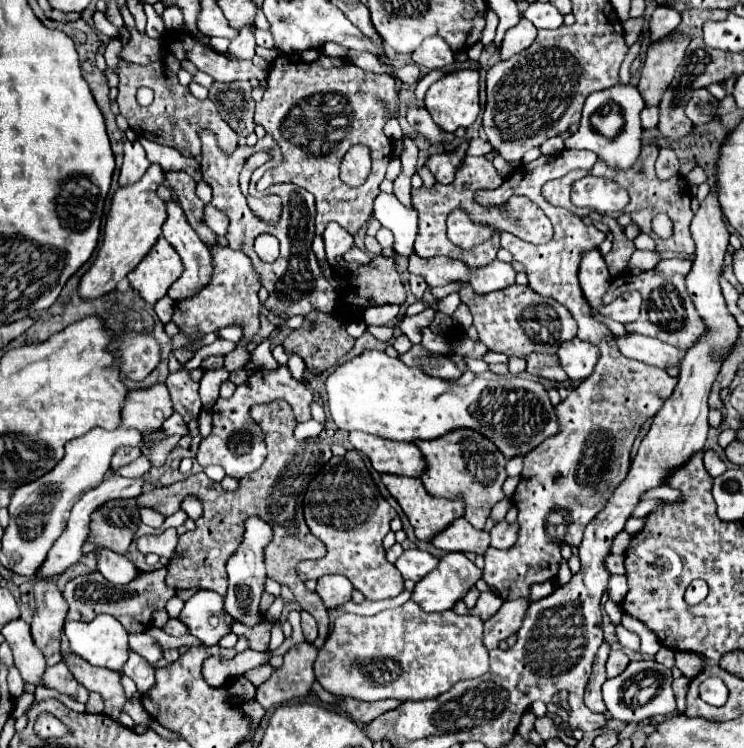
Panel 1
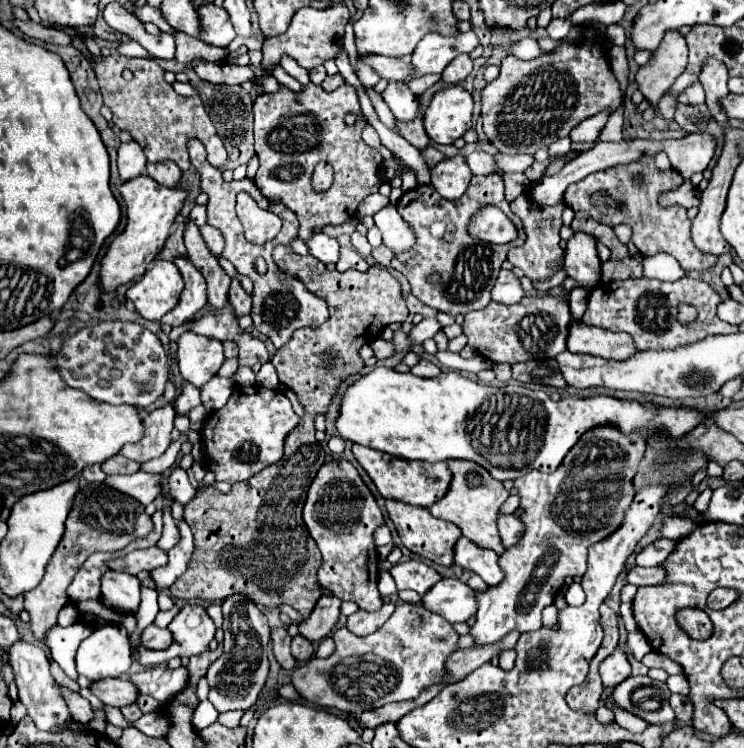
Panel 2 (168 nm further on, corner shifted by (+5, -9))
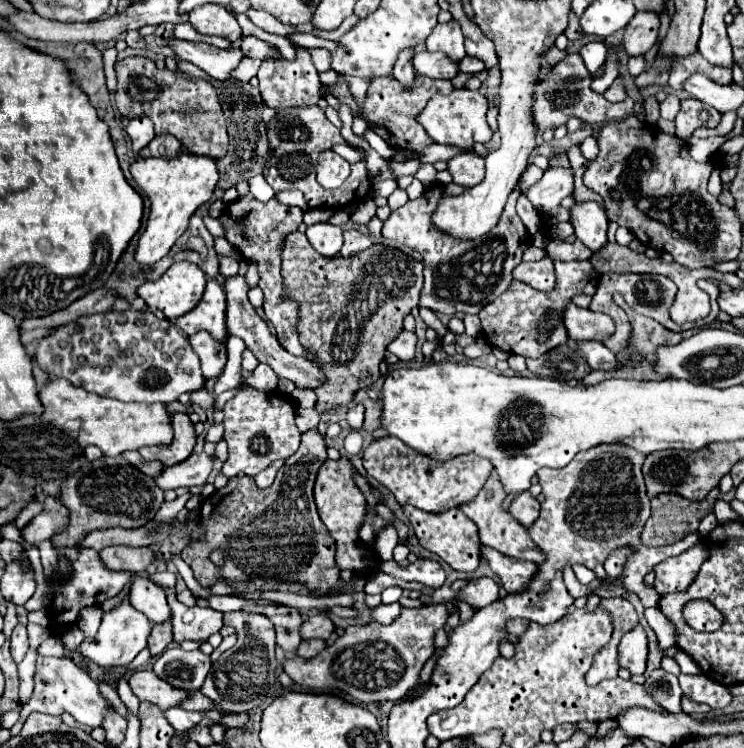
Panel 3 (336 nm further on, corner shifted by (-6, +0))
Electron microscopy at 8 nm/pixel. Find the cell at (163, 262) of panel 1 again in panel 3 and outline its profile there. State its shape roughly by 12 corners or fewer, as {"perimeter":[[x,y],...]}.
{"perimeter":[[174,262],[138,296],[174,320],[196,306],[206,276]]}

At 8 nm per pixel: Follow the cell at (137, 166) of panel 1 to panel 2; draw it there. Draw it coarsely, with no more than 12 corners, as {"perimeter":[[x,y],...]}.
{"perimeter":[[137,141],[121,143],[117,161],[123,181],[145,173]]}

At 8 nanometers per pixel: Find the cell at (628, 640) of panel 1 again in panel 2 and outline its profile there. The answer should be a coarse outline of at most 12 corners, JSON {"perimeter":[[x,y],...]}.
{"perimeter":[[639,629],[629,633],[627,645],[641,661],[653,647]]}

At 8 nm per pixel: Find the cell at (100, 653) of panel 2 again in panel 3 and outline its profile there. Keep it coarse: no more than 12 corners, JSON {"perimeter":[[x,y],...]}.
{"perimeter":[[124,598],[74,652],[108,668],[146,648],[152,622]]}

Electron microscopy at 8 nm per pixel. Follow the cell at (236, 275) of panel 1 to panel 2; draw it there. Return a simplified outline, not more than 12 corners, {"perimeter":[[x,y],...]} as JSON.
{"perimeter":[[231,281],[229,301],[237,313],[251,313],[251,295],[241,283]]}

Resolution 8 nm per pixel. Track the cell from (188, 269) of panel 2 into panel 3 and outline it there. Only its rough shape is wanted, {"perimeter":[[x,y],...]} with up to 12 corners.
{"perimeter":[[208,276],[194,312],[176,318],[186,336],[208,330],[226,342],[224,288]]}

